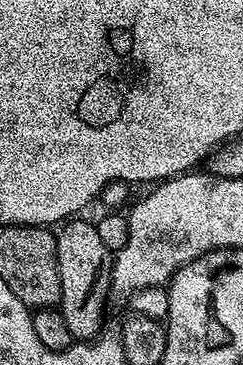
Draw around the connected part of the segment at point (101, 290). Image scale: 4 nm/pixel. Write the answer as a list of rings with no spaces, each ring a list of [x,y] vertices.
[[[73,217],[68,220],[56,232],[57,236],[57,260],[59,261],[59,277],[61,278],[61,302],[59,310],[63,321],[67,321],[67,329],[71,329],[74,340],[92,341],[102,334],[105,323],[105,302],[111,296],[111,288],[113,285],[113,261],[114,252],[107,249],[107,245],[103,245],[103,241],[99,238],[99,229],[96,222],[81,219],[85,217]]]

